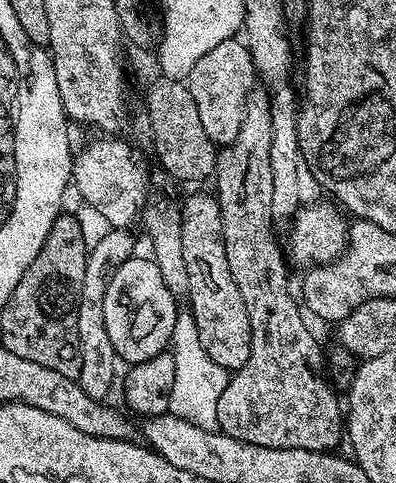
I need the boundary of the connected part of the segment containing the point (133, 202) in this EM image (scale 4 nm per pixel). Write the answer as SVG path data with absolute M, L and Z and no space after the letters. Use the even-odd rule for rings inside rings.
M102 139L106 141L94 141L91 145L86 145L82 150L77 150L76 156L72 161L72 185L78 188L78 193L103 217L107 226L115 229L130 229L133 221L139 220L140 214L148 204L146 188L150 185L150 177L146 174L146 169L130 154L131 146L122 139Z

